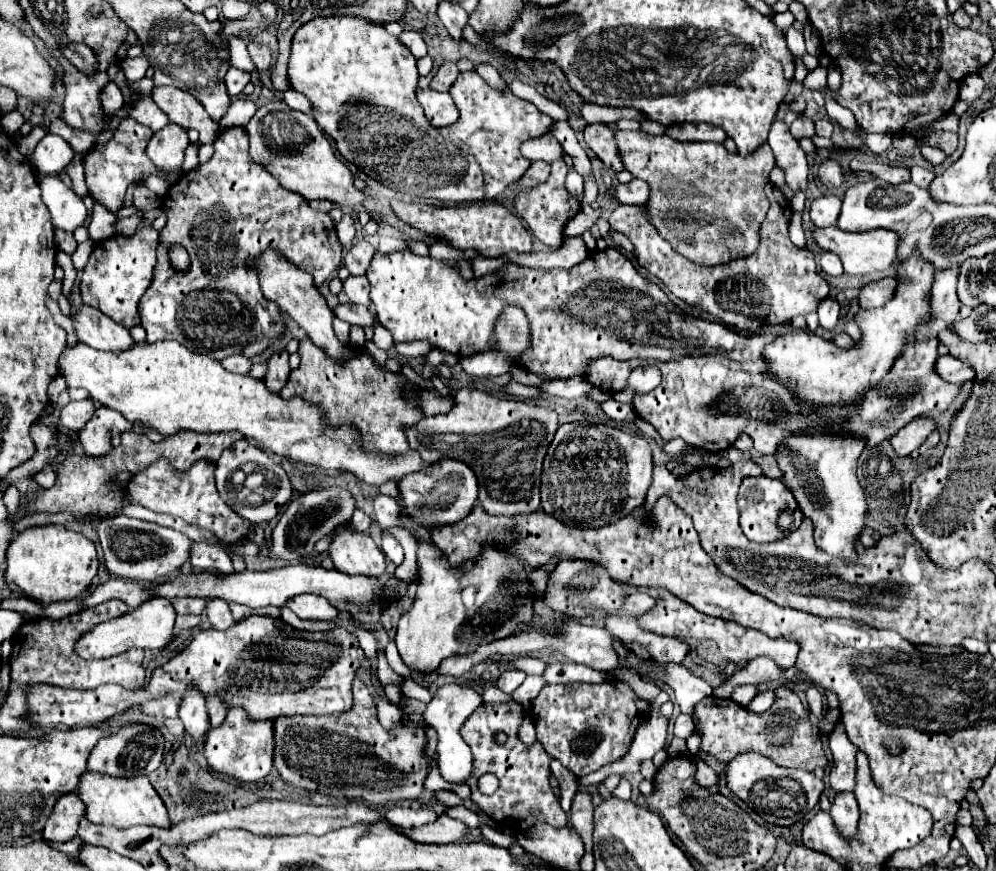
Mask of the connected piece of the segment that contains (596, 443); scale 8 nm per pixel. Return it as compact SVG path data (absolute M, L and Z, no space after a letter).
M591 422L563 424L557 428L555 438L549 444L549 450L543 462L541 508L545 514L553 514L553 518L557 518L559 522L565 522L565 526L601 528L625 518L645 502L647 490L653 482L651 474L653 474L651 446L643 436L627 434L607 424L591 424Z

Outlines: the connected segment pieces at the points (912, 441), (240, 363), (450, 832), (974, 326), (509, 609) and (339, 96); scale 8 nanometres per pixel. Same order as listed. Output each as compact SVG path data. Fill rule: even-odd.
M917 418L903 426L893 438L891 446L899 456L909 456L913 450L917 450L925 438L935 430L935 422L929 418Z
M227 356L221 360L221 366L233 374L249 374L251 360L245 356Z
M439 816L433 824L427 824L427 826L415 828L415 830L401 828L401 832L421 844L451 844L451 842L463 840L469 834L469 828L461 820L455 820L449 816Z
M979 308L973 310L973 314L967 318L967 320L961 320L957 322L955 326L957 334L963 338L963 340L969 340L969 342L979 342Z
M419 542L419 584L415 602L409 612L405 612L397 624L397 636L395 644L405 664L415 666L421 674L431 674L437 670L441 660L455 656L455 654L469 654L479 644L493 642L499 638L505 638L513 634L519 626L529 622L533 618L533 602L535 602L535 590L529 586L529 574L533 572L533 566L525 566L521 558L513 558L511 552L497 548L493 542L481 544L481 558L479 560L467 560L461 566L451 566L447 562L447 556L433 544L433 542ZM473 586L475 588L475 602L465 604L463 602L463 590Z
M331 16L315 18L295 32L289 60L291 88L311 100L317 124L335 142L341 156L357 164L367 176L387 188L409 190L411 194L429 198L433 198L433 190L449 188L451 200L443 202L487 202L494 200L509 184L517 182L521 174L525 174L531 160L521 156L519 146L549 130L553 120L547 114L537 110L535 104L513 96L511 90L493 90L475 70L467 70L457 76L449 92L461 112L459 120L447 130L437 130L423 120L423 110L415 98L417 80L419 74L413 54L379 24L355 16Z

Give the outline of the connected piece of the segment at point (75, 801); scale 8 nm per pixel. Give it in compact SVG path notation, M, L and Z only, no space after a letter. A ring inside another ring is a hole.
M75 792L63 794L53 808L53 814L49 816L43 836L51 842L65 842L77 836L79 820L85 816L85 804Z

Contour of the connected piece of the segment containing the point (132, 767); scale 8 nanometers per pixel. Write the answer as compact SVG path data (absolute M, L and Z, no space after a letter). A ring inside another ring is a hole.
M133 722L129 726L119 728L117 734L111 734L111 736L97 742L97 746L93 748L93 752L89 756L87 770L107 774L107 776L117 776L117 778L133 778L133 776L141 776L141 774L149 776L153 770L159 768L161 758L163 758L161 732L153 726Z

